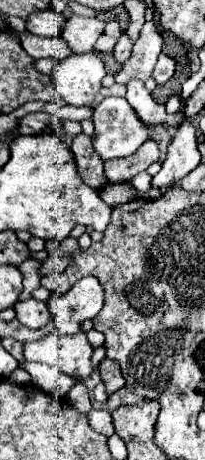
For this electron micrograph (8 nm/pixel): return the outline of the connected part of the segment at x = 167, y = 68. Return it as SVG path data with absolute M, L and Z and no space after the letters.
M160 53L158 63L156 63L156 67L154 67L154 73L152 73L152 79L156 81L156 85L164 85L164 83L172 77L174 67L176 67L174 59L168 57L166 53Z

